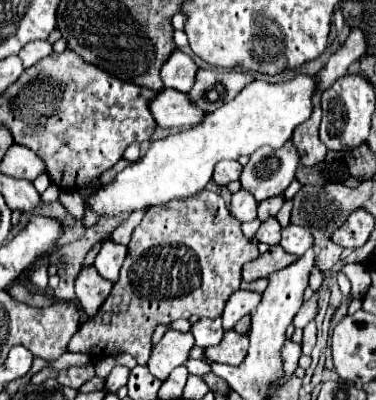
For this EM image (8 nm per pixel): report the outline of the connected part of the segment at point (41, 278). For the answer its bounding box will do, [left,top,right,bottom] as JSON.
[30,265,48,291]

